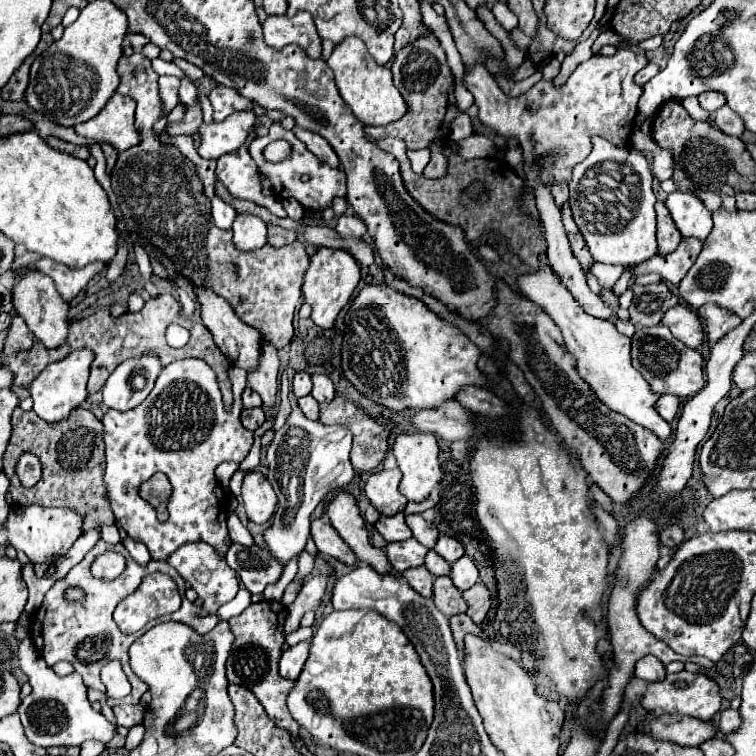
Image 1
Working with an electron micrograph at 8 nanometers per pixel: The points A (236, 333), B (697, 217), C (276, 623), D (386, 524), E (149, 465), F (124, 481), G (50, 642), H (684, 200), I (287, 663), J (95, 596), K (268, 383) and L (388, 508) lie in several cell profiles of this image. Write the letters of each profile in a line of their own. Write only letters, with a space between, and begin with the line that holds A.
A
B H
C
D
E F
G J
I
K
L

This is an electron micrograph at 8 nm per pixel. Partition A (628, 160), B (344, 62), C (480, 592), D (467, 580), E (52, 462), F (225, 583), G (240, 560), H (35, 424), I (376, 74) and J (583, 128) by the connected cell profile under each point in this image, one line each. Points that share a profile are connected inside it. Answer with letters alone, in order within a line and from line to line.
A
B I
C
D
E H
F
G
J

